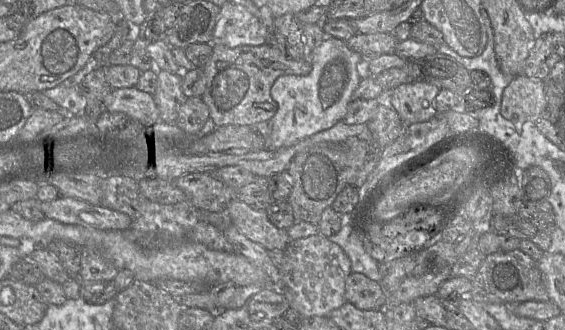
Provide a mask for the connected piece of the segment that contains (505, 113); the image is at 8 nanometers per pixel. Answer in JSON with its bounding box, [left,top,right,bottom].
[500,74,547,127]

